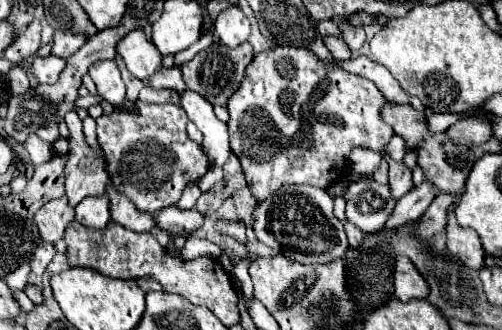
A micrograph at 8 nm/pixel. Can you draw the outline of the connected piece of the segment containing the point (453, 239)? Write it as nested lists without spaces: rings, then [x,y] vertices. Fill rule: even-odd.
[[[454,209],[448,211],[448,251],[472,269],[484,267],[484,249],[480,237],[472,229],[462,229],[454,219]]]

